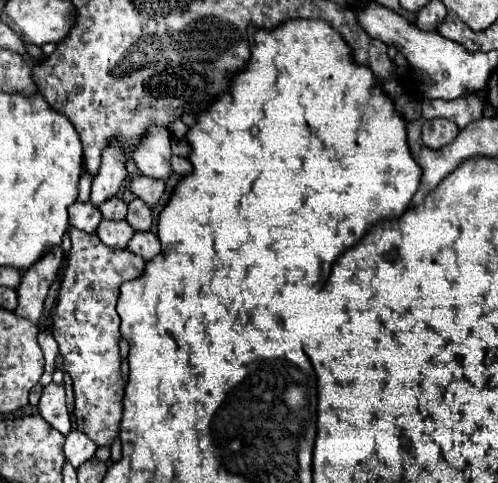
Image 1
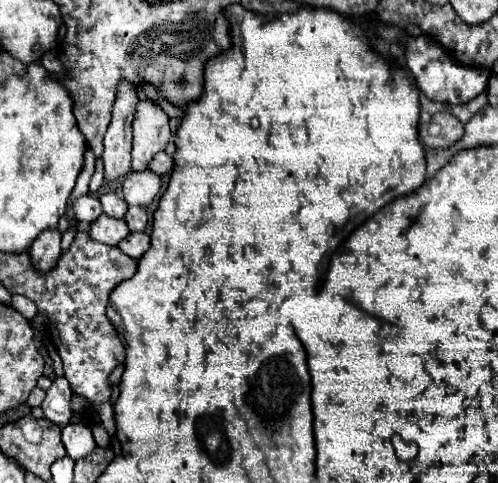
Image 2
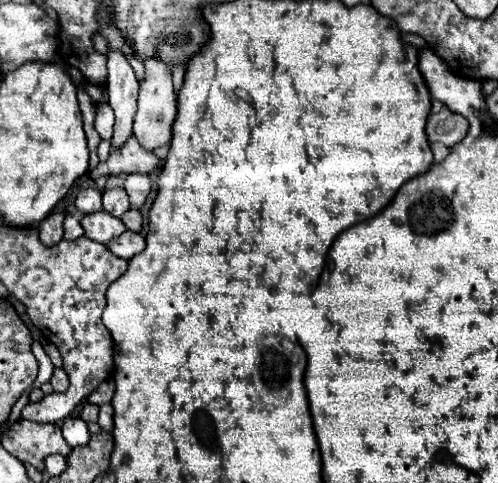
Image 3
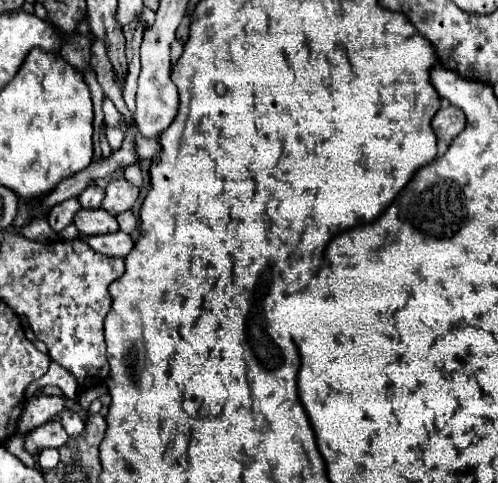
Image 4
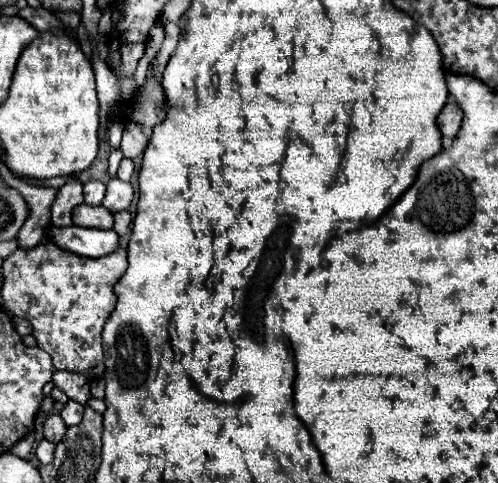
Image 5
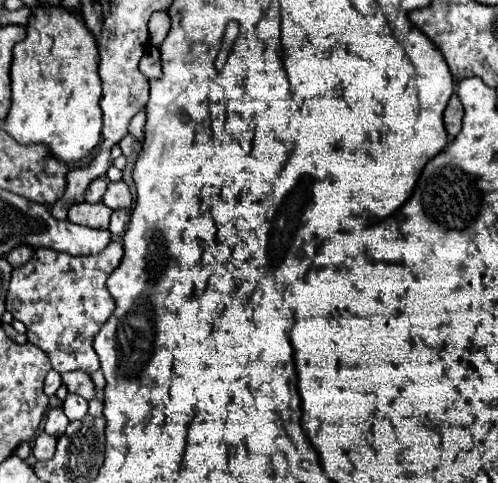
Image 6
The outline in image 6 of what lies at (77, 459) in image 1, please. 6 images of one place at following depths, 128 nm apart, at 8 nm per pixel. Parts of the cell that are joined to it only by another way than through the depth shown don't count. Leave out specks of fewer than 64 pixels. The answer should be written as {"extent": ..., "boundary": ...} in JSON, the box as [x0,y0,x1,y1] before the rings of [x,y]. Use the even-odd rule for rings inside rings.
{"extent":[62,394,88,422],"boundary":[[[68,394],[68,398],[64,400],[62,410],[64,410],[64,414],[68,416],[68,420],[74,422],[74,420],[80,420],[80,418],[86,416],[86,412],[88,412],[88,402],[86,402],[84,398],[76,396],[76,394]]]}

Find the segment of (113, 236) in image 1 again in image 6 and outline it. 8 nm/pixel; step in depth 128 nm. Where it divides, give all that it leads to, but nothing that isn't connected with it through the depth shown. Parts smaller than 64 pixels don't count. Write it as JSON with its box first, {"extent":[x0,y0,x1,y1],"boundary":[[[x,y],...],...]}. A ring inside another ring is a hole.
{"extent":[68,202,112,230],"boundary":[[[80,202],[80,204],[72,204],[72,208],[68,210],[68,220],[80,226],[88,226],[88,228],[100,228],[106,230],[110,224],[110,214],[112,210],[108,206],[100,204],[90,204],[90,202]]]}

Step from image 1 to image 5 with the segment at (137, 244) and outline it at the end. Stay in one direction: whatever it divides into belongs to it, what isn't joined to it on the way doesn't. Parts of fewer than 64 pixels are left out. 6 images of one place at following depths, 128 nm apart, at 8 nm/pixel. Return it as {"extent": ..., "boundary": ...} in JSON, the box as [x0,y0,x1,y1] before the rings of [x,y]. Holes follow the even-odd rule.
{"extent":[50,226,120,258],"boundary":[[[50,226],[50,238],[60,248],[76,252],[78,256],[88,256],[88,258],[100,258],[120,248],[120,236],[114,230],[94,230],[94,228],[86,230],[80,226],[66,226],[66,228]]]}

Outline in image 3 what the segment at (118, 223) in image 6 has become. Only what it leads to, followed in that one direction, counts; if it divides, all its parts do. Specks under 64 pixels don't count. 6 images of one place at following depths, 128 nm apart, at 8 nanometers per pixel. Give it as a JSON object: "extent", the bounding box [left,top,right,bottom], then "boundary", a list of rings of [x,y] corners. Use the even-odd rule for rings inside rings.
{"extent":[122,208,142,232],"boundary":[[[132,208],[132,210],[124,212],[122,222],[126,224],[128,230],[132,230],[132,232],[140,232],[140,228],[142,228],[142,214],[140,214],[140,210],[134,210],[134,208]]]}

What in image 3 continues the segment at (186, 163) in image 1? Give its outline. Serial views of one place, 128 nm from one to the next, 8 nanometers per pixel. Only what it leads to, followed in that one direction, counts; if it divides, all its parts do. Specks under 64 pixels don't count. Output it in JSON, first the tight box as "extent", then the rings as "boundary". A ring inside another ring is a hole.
{"extent":[92,136,160,178],"boundary":[[[132,136],[128,144],[122,148],[122,152],[116,152],[116,156],[110,156],[104,164],[98,164],[92,170],[92,176],[98,178],[100,174],[116,174],[116,172],[144,172],[152,174],[158,168],[160,160],[152,152],[144,152],[138,146],[138,140]]]}

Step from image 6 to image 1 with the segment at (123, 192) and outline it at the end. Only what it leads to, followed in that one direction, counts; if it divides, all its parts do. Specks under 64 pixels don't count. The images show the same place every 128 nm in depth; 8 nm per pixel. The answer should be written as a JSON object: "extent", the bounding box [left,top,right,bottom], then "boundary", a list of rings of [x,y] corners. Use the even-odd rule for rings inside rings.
{"extent":[100,198,126,220],"boundary":[[[112,198],[112,200],[106,200],[106,204],[100,206],[100,212],[102,212],[102,218],[106,220],[124,220],[126,218],[126,202],[122,198]]]}

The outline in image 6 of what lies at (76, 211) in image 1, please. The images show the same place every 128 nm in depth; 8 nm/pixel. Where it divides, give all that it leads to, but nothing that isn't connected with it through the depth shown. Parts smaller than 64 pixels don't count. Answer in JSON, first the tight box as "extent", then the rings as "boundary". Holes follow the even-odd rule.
{"extent":[86,178,106,202],"boundary":[[[96,178],[90,182],[86,190],[86,200],[88,202],[102,202],[102,196],[106,192],[106,178]]]}

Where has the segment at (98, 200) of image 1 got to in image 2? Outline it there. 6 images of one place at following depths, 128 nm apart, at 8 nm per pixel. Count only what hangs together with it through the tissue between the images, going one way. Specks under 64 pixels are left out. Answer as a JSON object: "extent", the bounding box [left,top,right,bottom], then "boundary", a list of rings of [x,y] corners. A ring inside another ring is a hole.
{"extent":[104,82,138,186],"boundary":[[[122,82],[118,86],[112,120],[104,136],[104,186],[132,172],[130,148],[132,148],[132,120],[138,104],[138,94],[132,84]]]}

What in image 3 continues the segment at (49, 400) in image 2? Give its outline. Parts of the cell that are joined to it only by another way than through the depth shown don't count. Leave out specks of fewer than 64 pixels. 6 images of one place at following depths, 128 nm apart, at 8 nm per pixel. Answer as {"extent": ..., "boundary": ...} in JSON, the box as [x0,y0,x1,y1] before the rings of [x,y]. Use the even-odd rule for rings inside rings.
{"extent":[50,368,68,392],"boundary":[[[56,368],[50,384],[54,386],[54,392],[66,392],[66,388],[68,388],[68,376],[66,376],[66,372]]]}

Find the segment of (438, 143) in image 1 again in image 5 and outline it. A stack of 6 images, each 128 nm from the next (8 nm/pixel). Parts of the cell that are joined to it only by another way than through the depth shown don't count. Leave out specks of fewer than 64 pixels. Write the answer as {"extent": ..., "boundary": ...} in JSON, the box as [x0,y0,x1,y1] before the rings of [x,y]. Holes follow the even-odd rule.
{"extent":[438,98,462,138],"boundary":[[[450,98],[450,100],[446,102],[446,106],[442,108],[440,116],[438,116],[438,128],[440,128],[442,136],[454,138],[456,132],[460,130],[460,124],[462,124],[462,110],[460,110],[460,106]]]}

